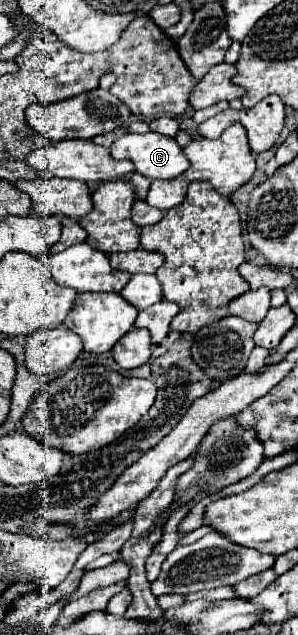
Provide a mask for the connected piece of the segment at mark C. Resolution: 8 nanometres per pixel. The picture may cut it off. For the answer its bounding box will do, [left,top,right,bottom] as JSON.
[110,131,190,181]

